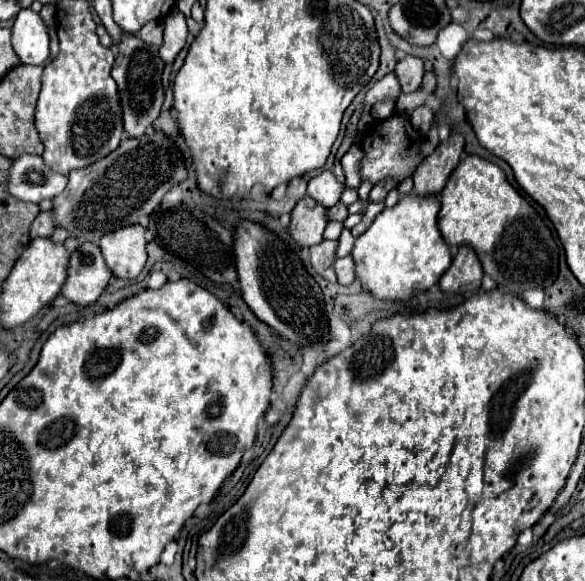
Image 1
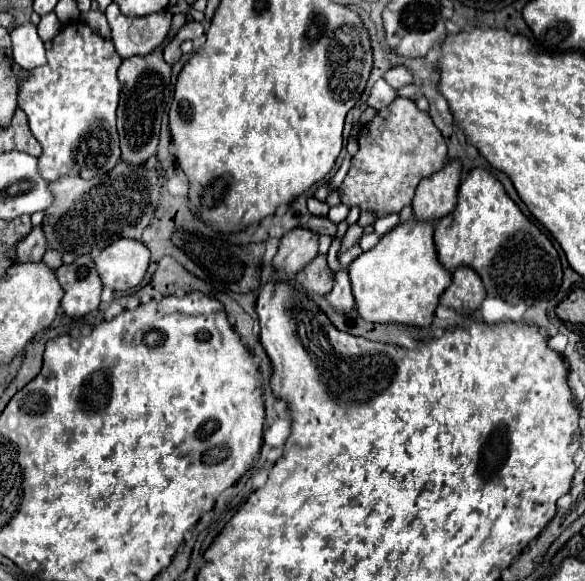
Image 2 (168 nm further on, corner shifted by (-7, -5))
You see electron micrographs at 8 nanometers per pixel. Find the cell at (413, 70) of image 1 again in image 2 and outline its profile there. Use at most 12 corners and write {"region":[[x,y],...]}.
{"region":[[407,67],[389,69],[383,79],[393,89],[413,83]]}

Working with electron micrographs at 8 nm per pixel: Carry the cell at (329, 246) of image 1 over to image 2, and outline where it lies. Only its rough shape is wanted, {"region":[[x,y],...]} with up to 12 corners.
{"region":[[315,257],[305,269],[301,285],[327,295],[333,277],[327,257]]}

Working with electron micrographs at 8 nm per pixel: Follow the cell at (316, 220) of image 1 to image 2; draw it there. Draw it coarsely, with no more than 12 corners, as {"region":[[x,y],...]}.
{"region":[[297,227],[279,241],[277,273],[291,279],[317,257],[319,235]]}

